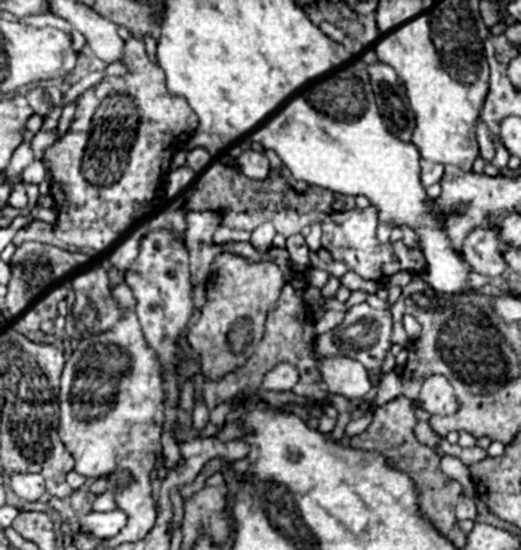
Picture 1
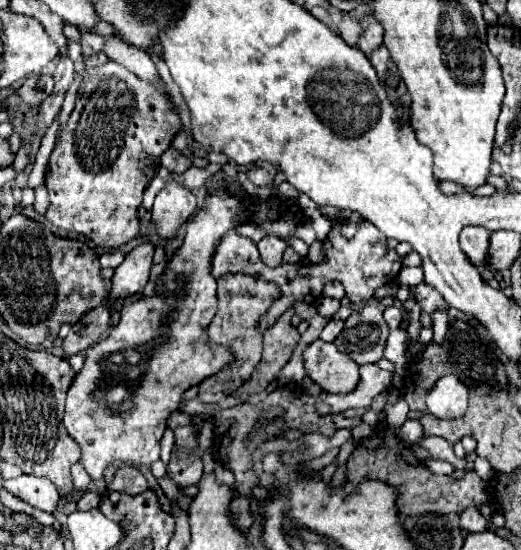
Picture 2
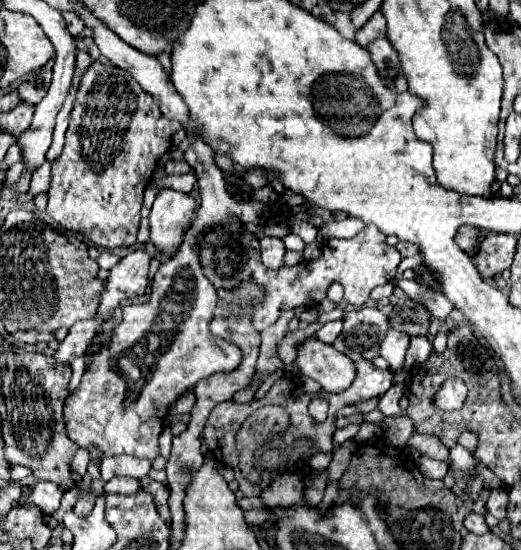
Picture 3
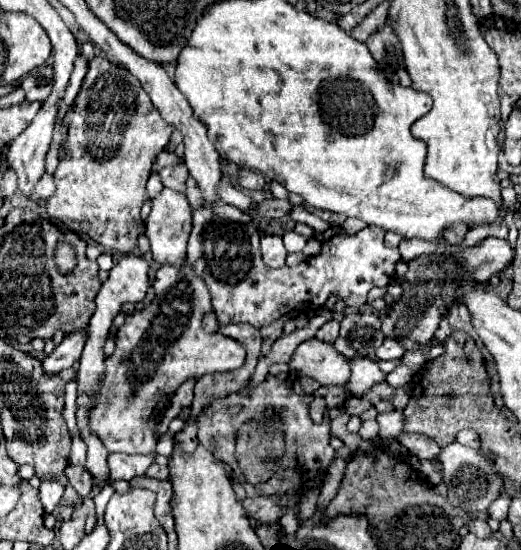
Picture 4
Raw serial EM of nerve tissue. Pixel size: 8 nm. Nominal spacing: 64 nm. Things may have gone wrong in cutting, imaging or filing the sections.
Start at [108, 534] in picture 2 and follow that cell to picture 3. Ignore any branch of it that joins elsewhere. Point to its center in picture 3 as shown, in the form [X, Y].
[94, 536]

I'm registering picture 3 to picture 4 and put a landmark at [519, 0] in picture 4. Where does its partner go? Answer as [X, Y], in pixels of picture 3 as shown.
[519, 0]

